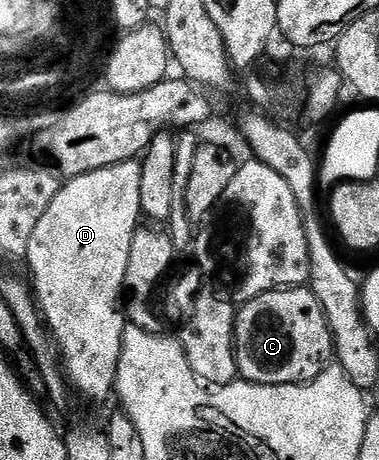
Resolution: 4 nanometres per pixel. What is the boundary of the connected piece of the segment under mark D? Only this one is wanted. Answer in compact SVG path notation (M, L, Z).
M135 159L66 179L51 206L47 206L43 218L39 218L35 234L31 234L27 265L33 271L33 295L45 319L45 327L61 353L70 389L89 400L105 400L115 392L123 334L127 327L121 292L123 296L127 258L131 258L131 242L139 227L137 219L143 216L139 202L140 173L140 159Z

